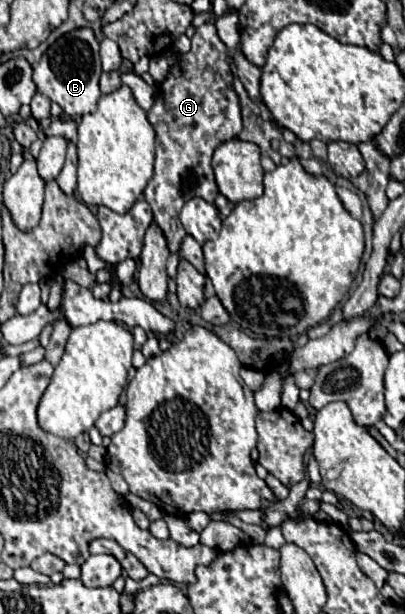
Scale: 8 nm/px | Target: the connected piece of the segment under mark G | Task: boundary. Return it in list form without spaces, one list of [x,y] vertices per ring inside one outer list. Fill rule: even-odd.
[[[205,22],[203,26],[199,26],[195,30],[195,34],[191,36],[191,50],[187,54],[177,56],[167,78],[159,86],[159,96],[155,98],[153,108],[147,112],[147,118],[153,124],[157,138],[155,138],[155,174],[149,180],[143,194],[153,210],[153,220],[163,228],[163,232],[167,236],[169,250],[179,252],[179,244],[187,234],[179,220],[179,212],[181,212],[185,200],[191,200],[193,196],[201,196],[207,202],[213,202],[217,198],[219,188],[217,188],[213,166],[211,166],[213,152],[221,142],[237,138],[243,128],[239,98],[233,90],[233,74],[231,74],[231,66],[229,66],[227,46],[219,40],[217,28],[213,22]]]

